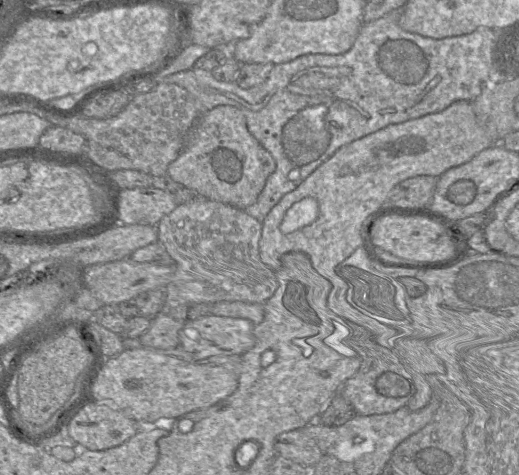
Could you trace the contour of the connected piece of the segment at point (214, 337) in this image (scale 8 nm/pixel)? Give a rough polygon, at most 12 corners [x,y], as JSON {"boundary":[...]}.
{"boundary":[[206,315],[187,324],[189,353],[216,346],[242,355],[255,345],[248,319]]}

